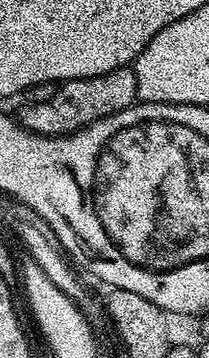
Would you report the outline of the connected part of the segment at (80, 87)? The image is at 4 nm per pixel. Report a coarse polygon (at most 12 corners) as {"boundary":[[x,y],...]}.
{"boundary":[[131,67],[63,81],[21,128],[68,136],[137,103]]}

